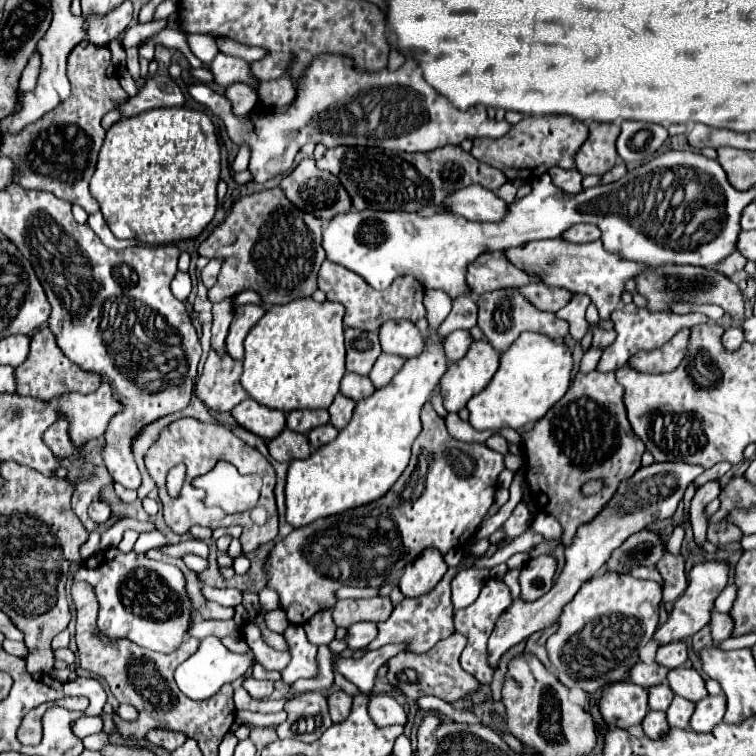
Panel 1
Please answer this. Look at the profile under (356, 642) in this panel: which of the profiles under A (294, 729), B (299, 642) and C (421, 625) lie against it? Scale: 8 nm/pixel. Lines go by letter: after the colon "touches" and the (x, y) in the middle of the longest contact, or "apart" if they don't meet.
A: apart
B: apart
C: touches (375, 636)

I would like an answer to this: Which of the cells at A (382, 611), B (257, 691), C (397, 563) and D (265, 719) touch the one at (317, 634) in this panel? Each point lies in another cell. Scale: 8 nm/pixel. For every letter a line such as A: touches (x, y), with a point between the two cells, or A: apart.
A: touches (333, 620)
B: apart
C: touches (315, 615)
D: apart

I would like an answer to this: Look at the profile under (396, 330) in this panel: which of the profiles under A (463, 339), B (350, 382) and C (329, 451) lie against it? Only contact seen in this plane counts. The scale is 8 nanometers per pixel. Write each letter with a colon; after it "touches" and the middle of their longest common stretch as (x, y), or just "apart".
A: apart
B: apart
C: touches (421, 350)

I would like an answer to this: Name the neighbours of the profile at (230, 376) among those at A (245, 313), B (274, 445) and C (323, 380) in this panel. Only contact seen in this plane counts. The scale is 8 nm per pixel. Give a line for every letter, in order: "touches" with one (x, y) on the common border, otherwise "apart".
A: touches (232, 356)
B: apart
C: touches (240, 381)

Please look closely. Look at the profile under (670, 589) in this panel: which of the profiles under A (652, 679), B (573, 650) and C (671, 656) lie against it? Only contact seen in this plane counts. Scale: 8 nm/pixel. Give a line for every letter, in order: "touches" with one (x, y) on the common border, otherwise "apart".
A: apart
B: touches (661, 592)
C: apart

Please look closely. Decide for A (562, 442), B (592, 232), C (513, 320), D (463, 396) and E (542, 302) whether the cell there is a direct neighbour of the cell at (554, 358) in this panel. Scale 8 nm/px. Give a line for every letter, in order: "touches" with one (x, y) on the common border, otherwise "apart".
A: touches (551, 406)
B: apart
C: touches (534, 332)
D: touches (488, 381)
E: apart

